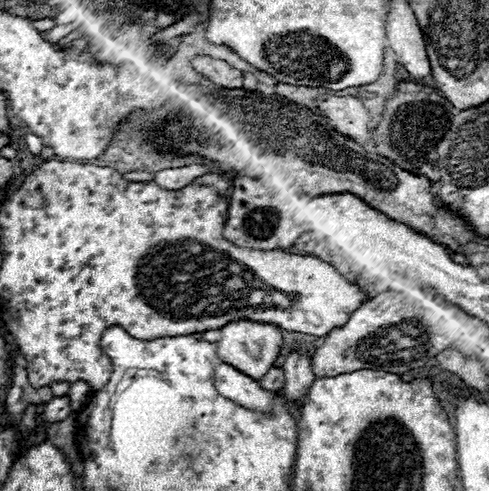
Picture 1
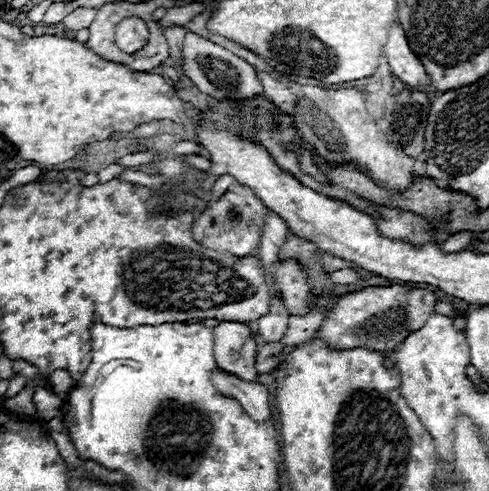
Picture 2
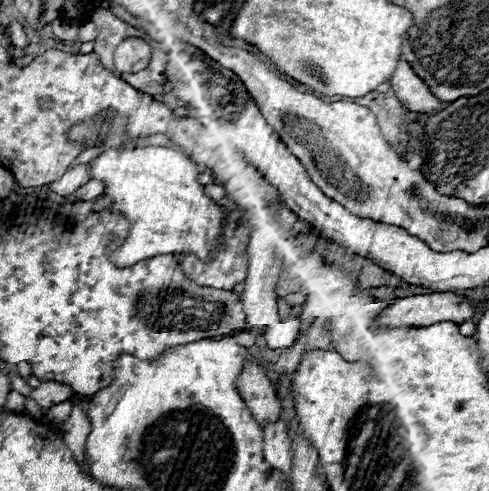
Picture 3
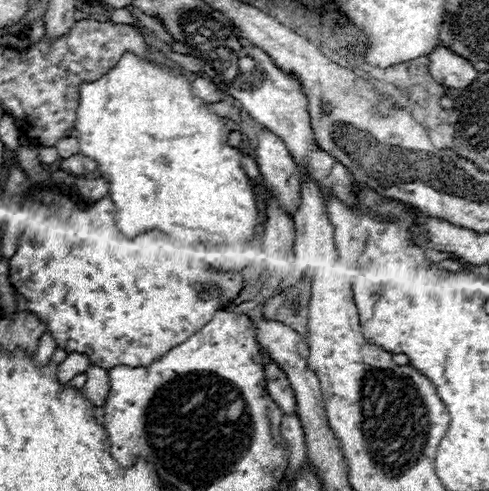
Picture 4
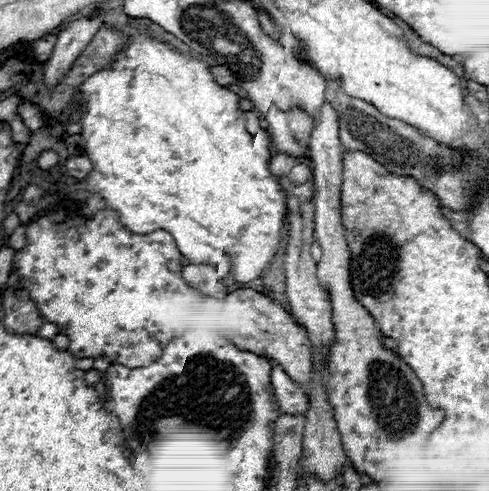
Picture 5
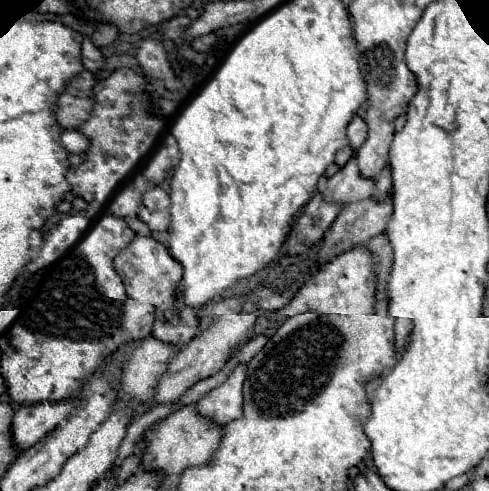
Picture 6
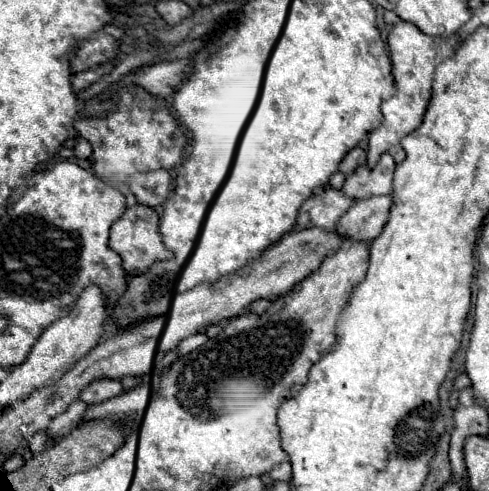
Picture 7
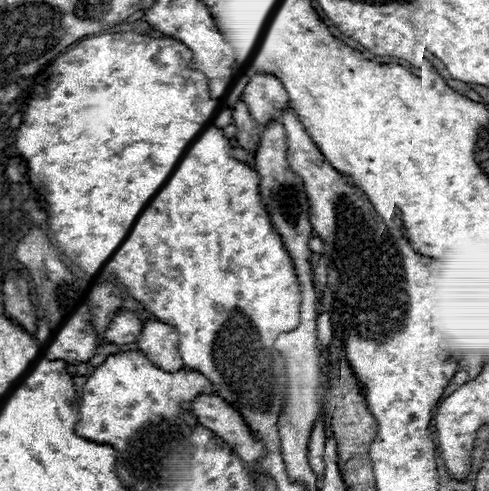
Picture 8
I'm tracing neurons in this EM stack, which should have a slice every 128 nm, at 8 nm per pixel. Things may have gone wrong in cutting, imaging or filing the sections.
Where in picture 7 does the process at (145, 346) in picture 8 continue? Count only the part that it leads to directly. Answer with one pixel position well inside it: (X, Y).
(134, 237)

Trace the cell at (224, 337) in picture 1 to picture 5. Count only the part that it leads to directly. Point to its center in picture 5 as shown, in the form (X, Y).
(290, 396)

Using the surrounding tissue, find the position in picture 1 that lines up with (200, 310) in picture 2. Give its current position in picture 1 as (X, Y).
(220, 320)

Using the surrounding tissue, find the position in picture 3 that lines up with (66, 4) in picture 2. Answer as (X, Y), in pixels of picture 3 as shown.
(67, 25)

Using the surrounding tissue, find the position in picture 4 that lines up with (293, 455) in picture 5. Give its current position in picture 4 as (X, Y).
(293, 468)

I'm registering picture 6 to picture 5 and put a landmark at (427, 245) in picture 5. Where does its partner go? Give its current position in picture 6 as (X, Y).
(343, 388)

